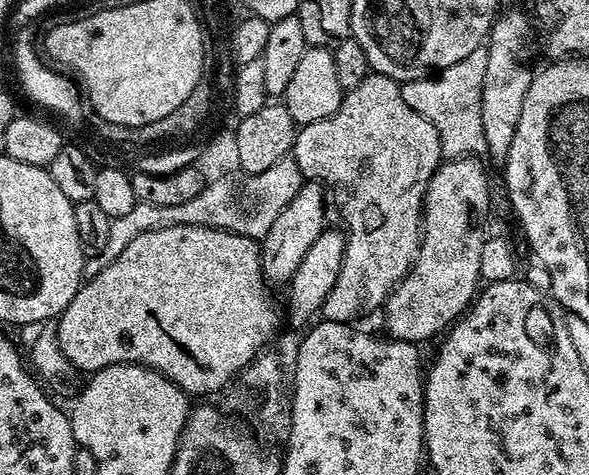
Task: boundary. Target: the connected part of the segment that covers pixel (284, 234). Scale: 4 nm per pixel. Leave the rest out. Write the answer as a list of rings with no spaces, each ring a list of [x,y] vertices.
[[[306,182],[296,194],[296,198],[292,198],[292,202],[288,202],[288,206],[280,210],[276,222],[272,222],[272,230],[268,230],[268,234],[260,242],[262,274],[271,285],[285,285],[292,278],[292,274],[296,274],[296,266],[300,266],[312,242],[316,242],[316,238],[320,238],[320,234],[327,227],[326,204],[328,208],[328,196],[323,185]]]

